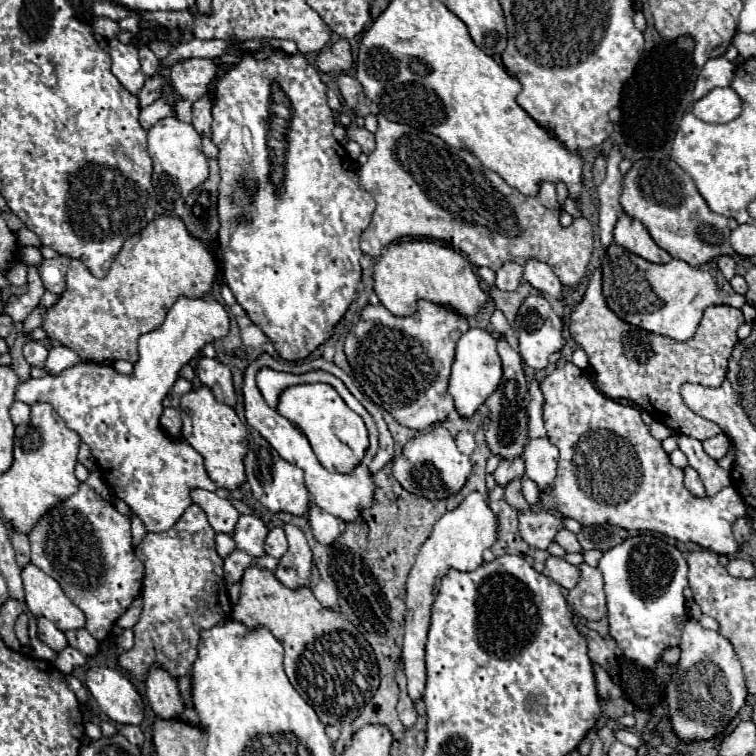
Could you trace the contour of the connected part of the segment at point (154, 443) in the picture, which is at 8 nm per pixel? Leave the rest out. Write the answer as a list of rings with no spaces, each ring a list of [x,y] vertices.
[[[182,295],[168,311],[162,327],[138,339],[140,359],[134,363],[134,373],[130,377],[108,377],[108,365],[78,363],[56,377],[52,375],[46,375],[42,379],[30,377],[26,383],[18,385],[16,399],[28,405],[36,401],[52,403],[58,415],[66,421],[68,429],[76,431],[82,437],[82,441],[90,447],[92,455],[96,457],[98,469],[102,471],[102,477],[106,479],[106,483],[112,487],[114,495],[124,499],[130,505],[130,509],[144,521],[148,531],[166,531],[192,505],[192,499],[190,499],[192,489],[202,487],[208,491],[218,491],[218,487],[210,481],[202,455],[198,455],[198,451],[194,451],[186,441],[172,441],[162,431],[160,421],[158,421],[164,411],[162,401],[168,395],[174,381],[178,379],[180,367],[186,365],[192,357],[196,357],[206,343],[226,337],[228,331],[230,331],[230,315],[222,303],[218,303],[212,297],[194,299],[194,297]]]

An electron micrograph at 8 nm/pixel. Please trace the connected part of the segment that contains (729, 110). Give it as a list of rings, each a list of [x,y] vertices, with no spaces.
[[[730,87],[714,89],[692,105],[692,113],[706,123],[728,123],[736,119],[740,111],[742,101]]]

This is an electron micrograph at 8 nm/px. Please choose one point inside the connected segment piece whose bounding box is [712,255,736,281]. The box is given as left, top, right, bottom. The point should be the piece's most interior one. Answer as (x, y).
(725, 263)

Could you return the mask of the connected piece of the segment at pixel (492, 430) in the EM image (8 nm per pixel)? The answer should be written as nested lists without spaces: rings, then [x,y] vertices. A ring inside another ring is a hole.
[[[506,339],[498,341],[498,353],[502,357],[504,375],[498,385],[498,389],[488,397],[488,417],[490,425],[486,427],[486,445],[492,455],[498,455],[500,459],[516,459],[522,455],[526,443],[528,443],[528,409],[526,409],[526,395],[528,395],[528,379],[522,369],[522,357],[518,351],[514,351]]]

